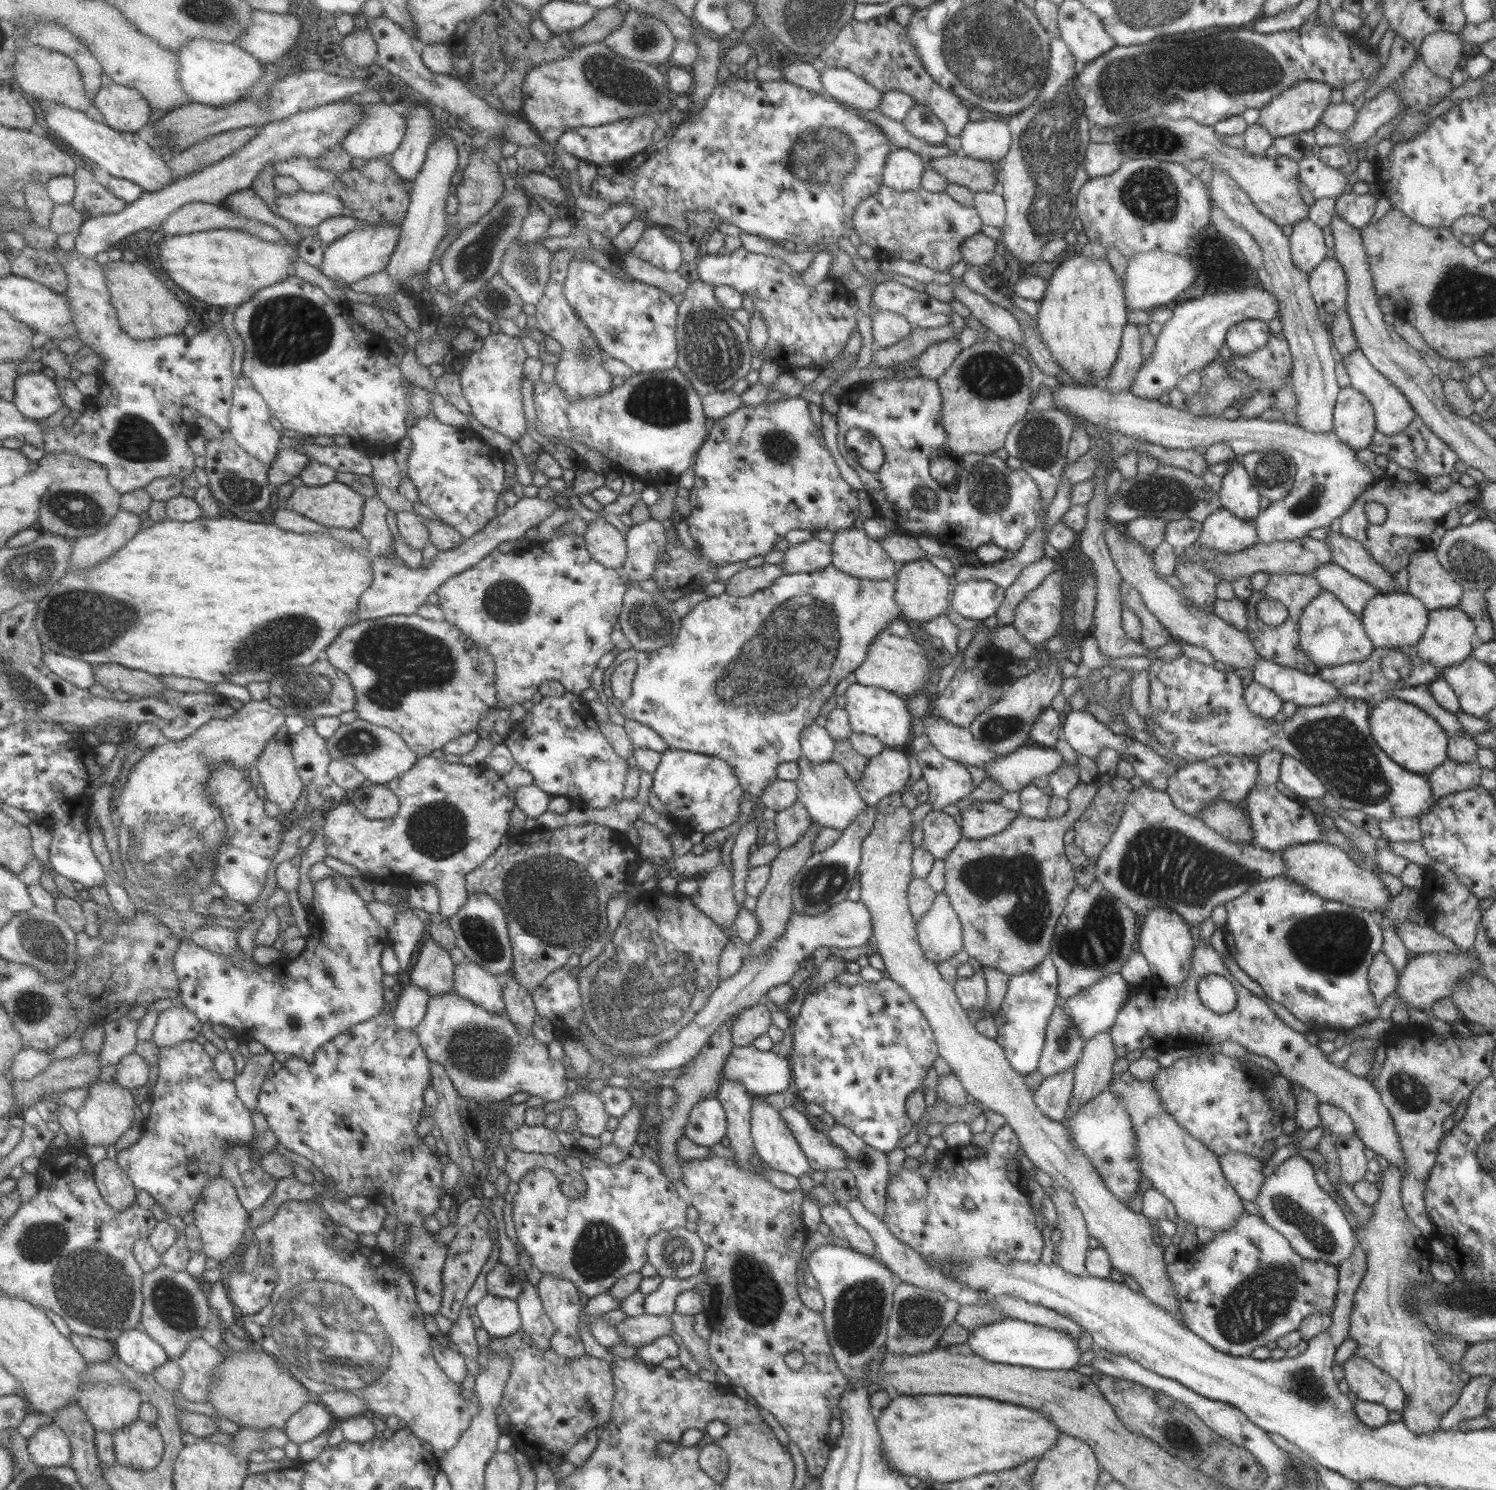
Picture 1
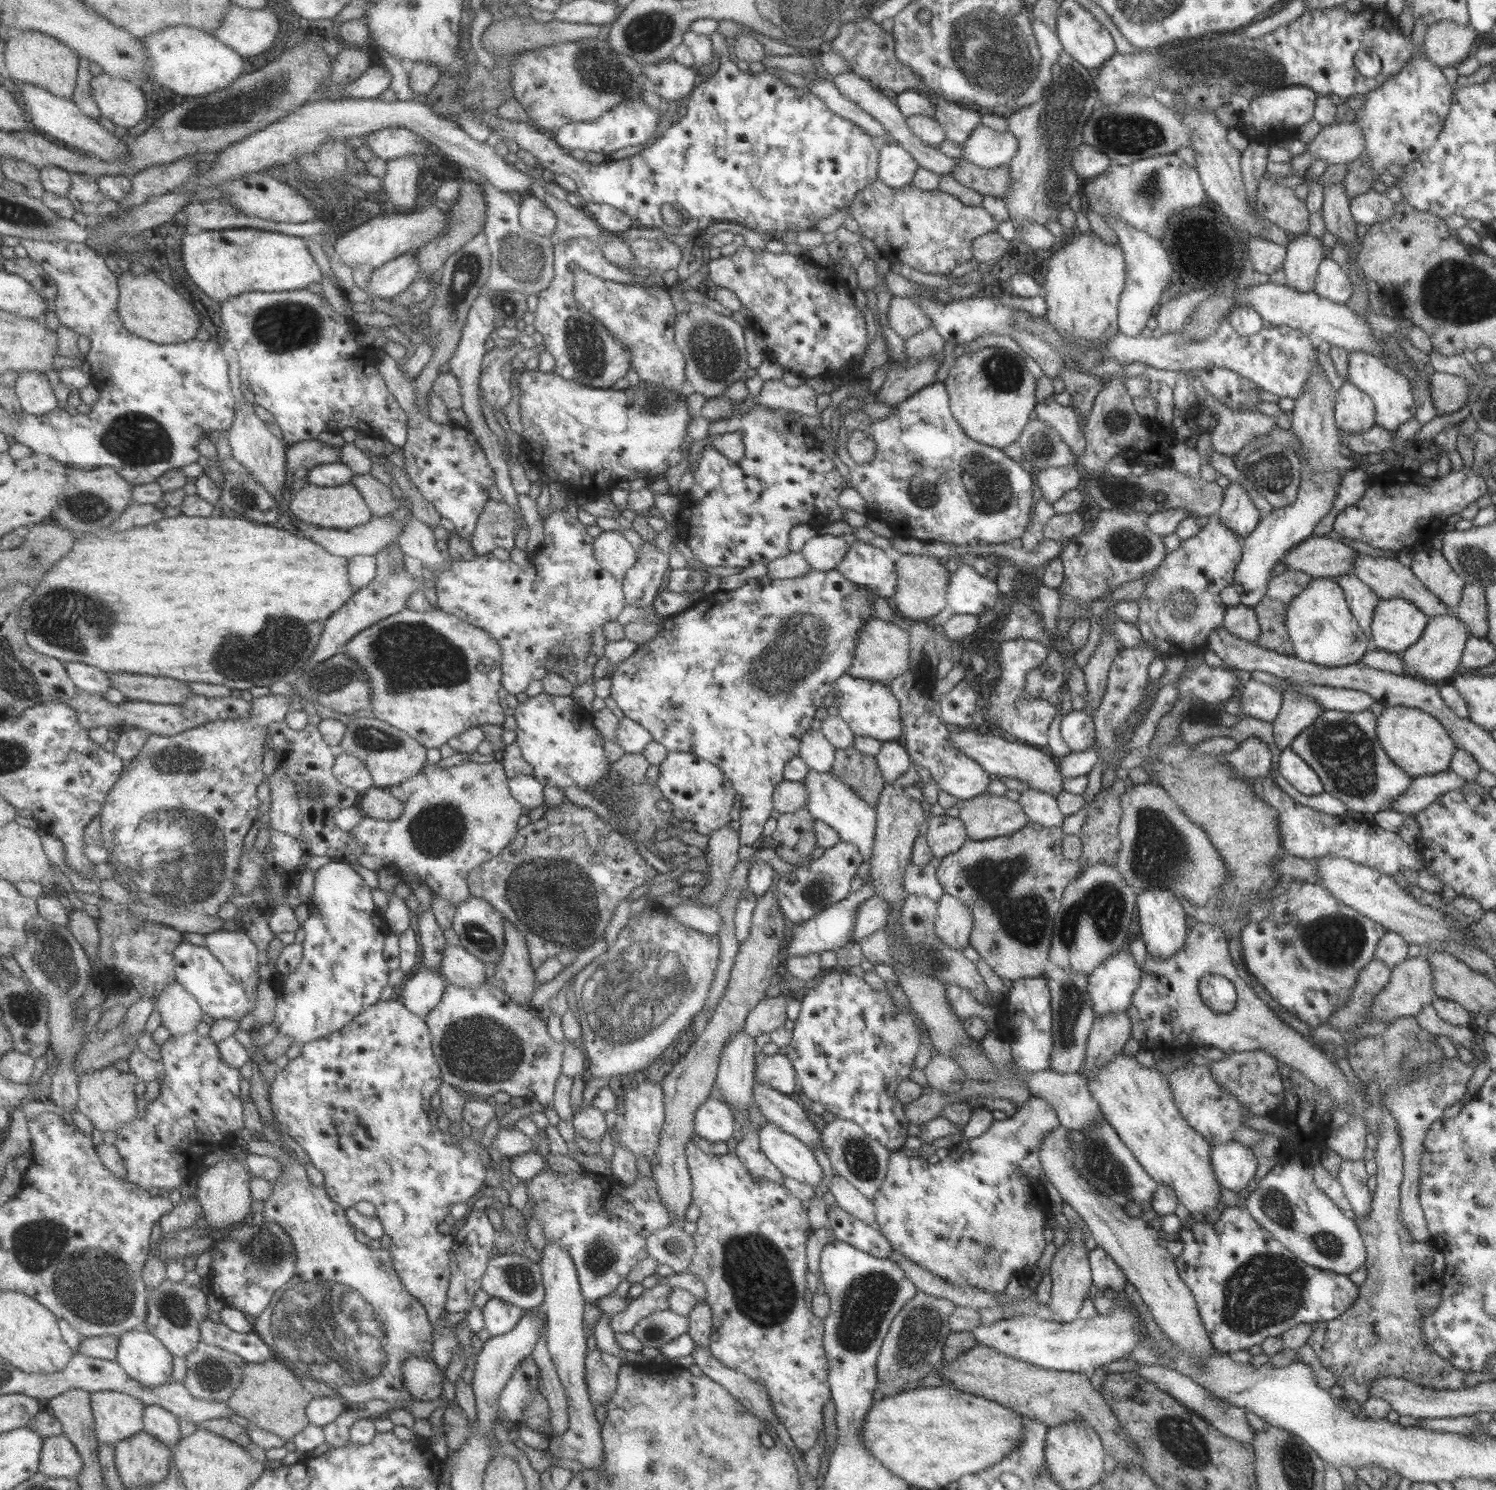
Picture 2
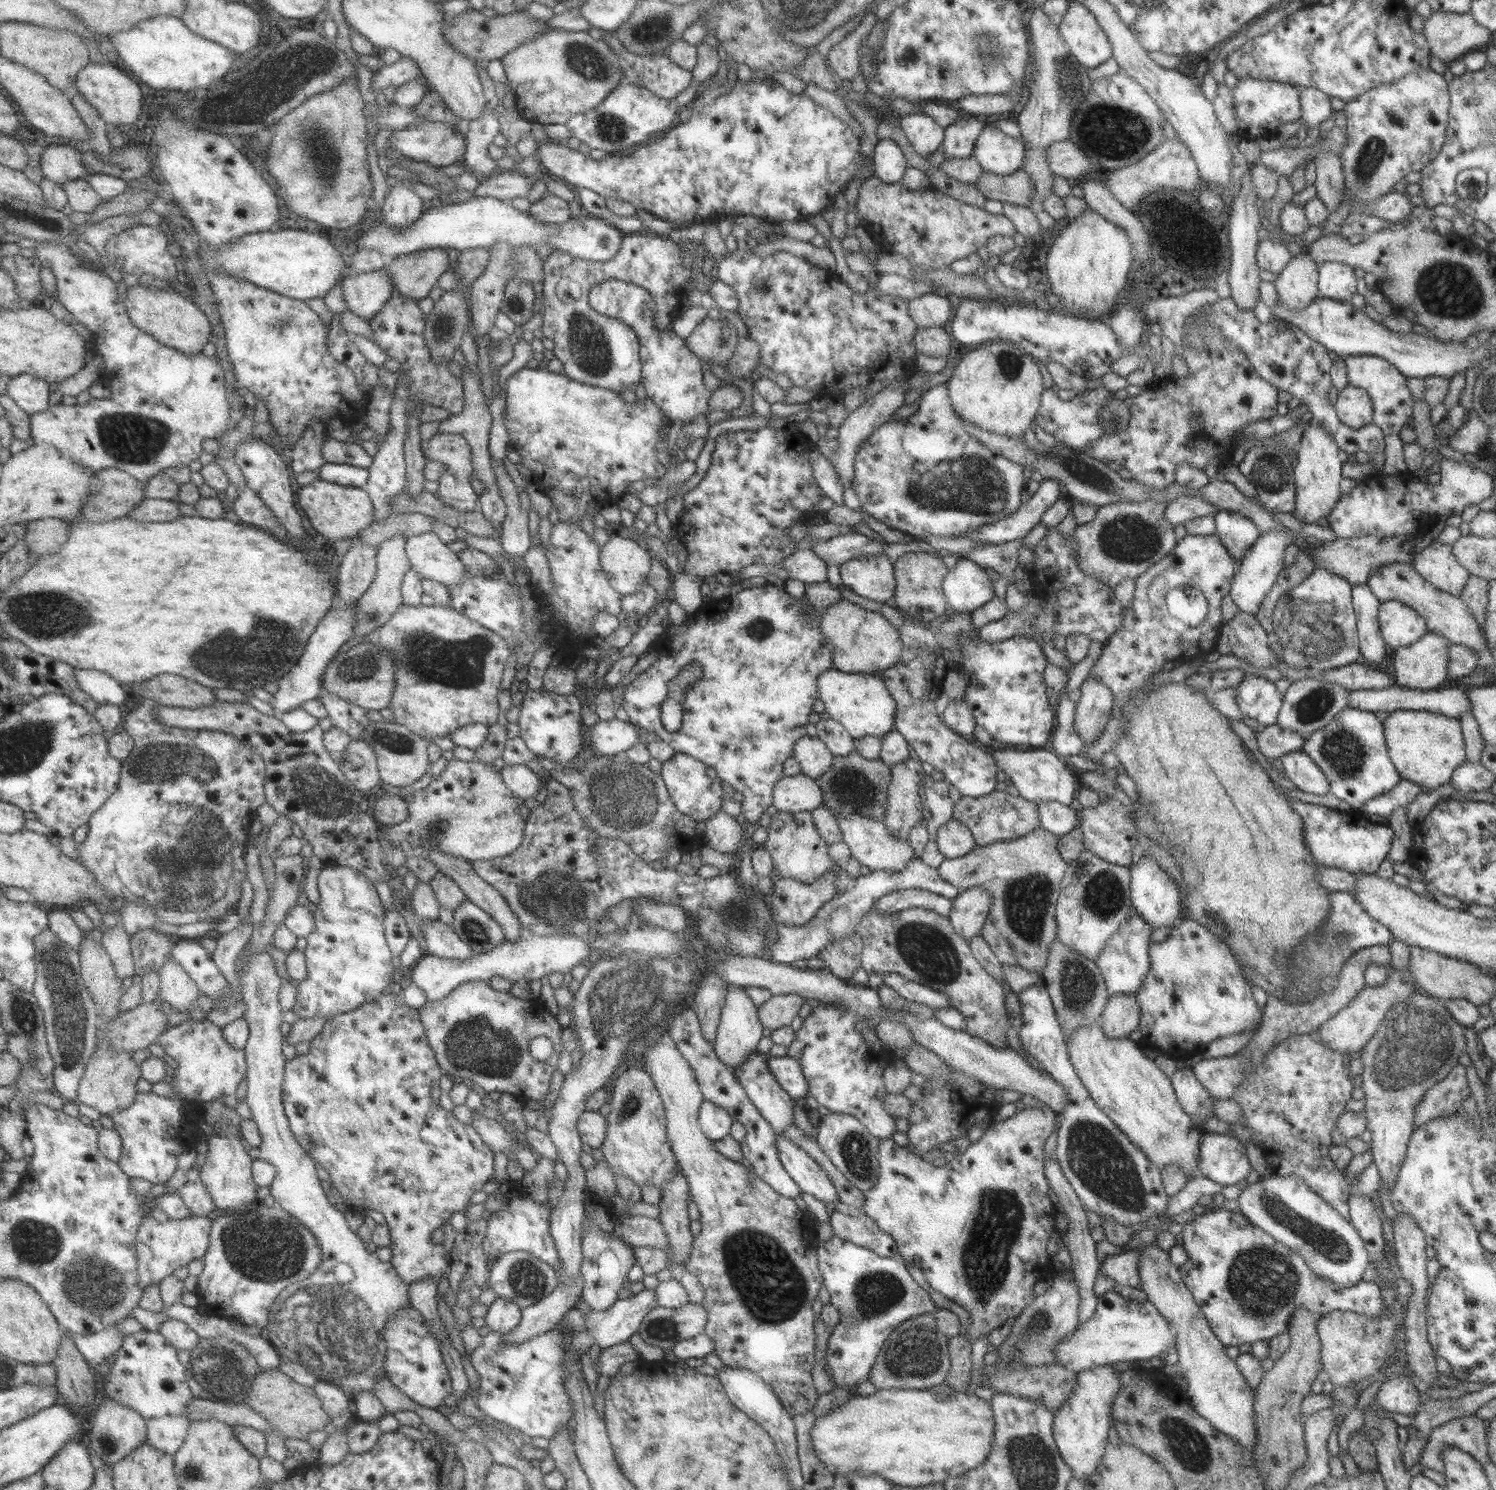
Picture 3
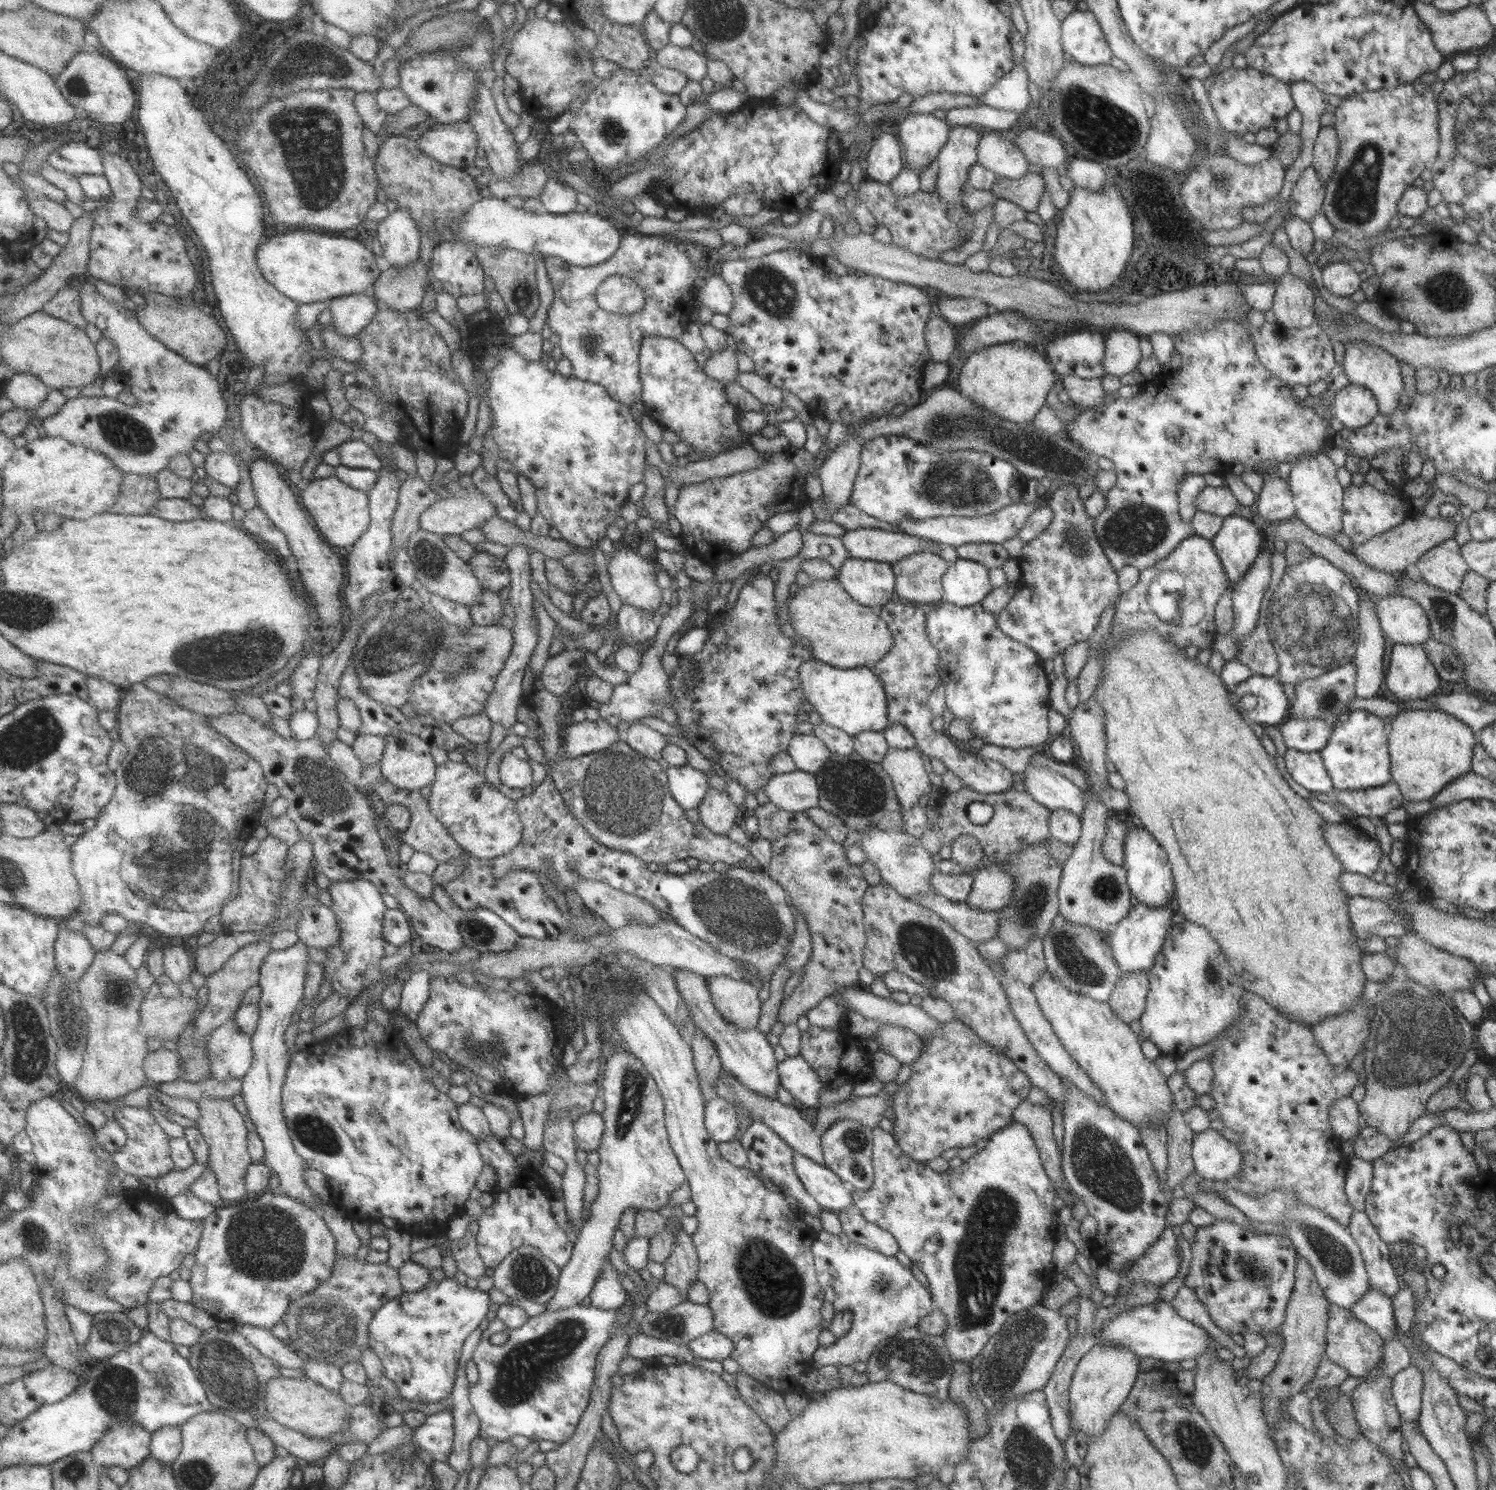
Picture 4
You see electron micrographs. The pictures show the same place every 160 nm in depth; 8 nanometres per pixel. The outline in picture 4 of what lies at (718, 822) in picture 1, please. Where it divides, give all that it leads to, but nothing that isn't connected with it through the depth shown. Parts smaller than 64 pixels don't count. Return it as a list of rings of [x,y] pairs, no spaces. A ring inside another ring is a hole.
[[[688,764],[668,766],[664,772],[668,779],[669,793],[677,805],[683,811],[697,809],[701,799],[707,795],[709,785],[705,774]]]

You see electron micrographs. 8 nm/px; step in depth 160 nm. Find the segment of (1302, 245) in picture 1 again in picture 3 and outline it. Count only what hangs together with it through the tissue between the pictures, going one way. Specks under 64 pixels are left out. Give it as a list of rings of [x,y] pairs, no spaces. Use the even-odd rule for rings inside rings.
[[[1307,252],[1292,256],[1273,282],[1285,310],[1301,310],[1318,296],[1318,264]]]

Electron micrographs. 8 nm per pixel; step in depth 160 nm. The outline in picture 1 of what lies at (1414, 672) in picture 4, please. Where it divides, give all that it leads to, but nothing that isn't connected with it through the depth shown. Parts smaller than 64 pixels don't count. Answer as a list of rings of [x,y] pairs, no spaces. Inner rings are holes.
[[[1458,605],[1432,610],[1428,611],[1428,623],[1415,648],[1424,661],[1441,671],[1471,656],[1476,643],[1475,634],[1475,625]]]

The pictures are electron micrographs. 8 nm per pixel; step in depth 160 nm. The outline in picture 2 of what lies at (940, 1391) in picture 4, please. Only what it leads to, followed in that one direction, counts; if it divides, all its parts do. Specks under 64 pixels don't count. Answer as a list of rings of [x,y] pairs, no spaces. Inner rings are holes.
[[[917,1291],[909,1300],[905,1302],[905,1306],[895,1314],[891,1324],[888,1326],[887,1334],[882,1340],[882,1345],[880,1346],[879,1354],[876,1358],[876,1374],[877,1382],[879,1385],[877,1389],[882,1391],[886,1396],[893,1396],[901,1391],[905,1391],[906,1385],[908,1387],[916,1387],[918,1381],[933,1374],[939,1370],[939,1365],[943,1363],[943,1343],[945,1342],[946,1336],[950,1333],[949,1317],[956,1308],[950,1301],[926,1296],[924,1292]]]

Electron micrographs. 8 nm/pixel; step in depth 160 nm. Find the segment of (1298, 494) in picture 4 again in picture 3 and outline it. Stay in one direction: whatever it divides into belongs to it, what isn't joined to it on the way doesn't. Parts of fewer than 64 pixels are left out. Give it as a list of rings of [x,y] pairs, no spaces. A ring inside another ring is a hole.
[[[1312,420],[1311,424],[1304,426],[1300,443],[1294,452],[1292,474],[1296,488],[1294,513],[1303,522],[1315,522],[1327,515],[1341,496],[1339,483],[1342,479],[1342,463],[1337,457],[1337,445],[1329,436],[1321,425]]]

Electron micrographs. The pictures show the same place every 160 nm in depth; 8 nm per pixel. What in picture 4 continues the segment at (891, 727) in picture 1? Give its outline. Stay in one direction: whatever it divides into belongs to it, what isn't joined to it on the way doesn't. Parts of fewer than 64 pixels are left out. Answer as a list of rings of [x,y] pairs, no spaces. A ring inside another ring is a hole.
[[[812,657],[799,665],[798,675],[806,702],[813,706],[825,724],[842,730],[850,737],[865,731],[879,732],[890,725],[886,694],[872,669],[865,666],[839,669]]]

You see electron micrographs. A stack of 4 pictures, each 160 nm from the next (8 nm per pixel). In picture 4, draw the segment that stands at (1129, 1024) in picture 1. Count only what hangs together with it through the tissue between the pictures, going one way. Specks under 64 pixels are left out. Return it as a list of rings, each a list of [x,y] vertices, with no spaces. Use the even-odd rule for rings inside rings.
[[[1184,921],[1167,929],[1146,977],[1149,990],[1138,1018],[1139,1038],[1153,1043],[1163,1055],[1178,1058],[1187,1051],[1209,1044],[1241,1012],[1245,989],[1220,946],[1209,936],[1207,929],[1198,924]]]

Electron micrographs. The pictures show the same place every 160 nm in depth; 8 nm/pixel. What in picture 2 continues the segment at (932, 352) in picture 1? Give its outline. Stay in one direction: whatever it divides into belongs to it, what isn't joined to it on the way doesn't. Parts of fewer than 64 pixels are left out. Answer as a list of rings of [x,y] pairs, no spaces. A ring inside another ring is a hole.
[[[926,358],[904,367],[894,366],[887,372],[882,385],[877,390],[877,401],[886,406],[904,401],[920,388],[933,383],[939,365],[933,358]]]

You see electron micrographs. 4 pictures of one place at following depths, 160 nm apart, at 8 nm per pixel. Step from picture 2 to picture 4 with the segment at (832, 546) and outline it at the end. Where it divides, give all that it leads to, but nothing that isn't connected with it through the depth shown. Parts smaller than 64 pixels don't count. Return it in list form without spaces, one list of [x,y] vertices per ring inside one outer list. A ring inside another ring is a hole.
[[[881,528],[845,530],[840,536],[848,558],[893,564],[914,552],[927,549],[927,541],[907,533],[884,531]]]

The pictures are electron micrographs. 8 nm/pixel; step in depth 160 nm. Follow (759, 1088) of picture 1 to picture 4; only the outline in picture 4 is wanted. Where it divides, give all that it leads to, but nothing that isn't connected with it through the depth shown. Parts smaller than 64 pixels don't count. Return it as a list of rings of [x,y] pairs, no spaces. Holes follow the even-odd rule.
[[[801,1055],[786,1056],[776,1063],[778,1082],[789,1091],[796,1104],[817,1107],[819,1092],[823,1090],[813,1068]]]

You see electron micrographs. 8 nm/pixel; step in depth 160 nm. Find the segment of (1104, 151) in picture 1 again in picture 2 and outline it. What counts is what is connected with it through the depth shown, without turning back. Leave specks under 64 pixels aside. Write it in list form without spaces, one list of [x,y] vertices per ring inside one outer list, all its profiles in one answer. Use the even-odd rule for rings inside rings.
[[[1081,143],[1072,150],[1067,166],[1073,167],[1080,177],[1089,178],[1103,173],[1111,162],[1108,154],[1098,151],[1094,146]]]

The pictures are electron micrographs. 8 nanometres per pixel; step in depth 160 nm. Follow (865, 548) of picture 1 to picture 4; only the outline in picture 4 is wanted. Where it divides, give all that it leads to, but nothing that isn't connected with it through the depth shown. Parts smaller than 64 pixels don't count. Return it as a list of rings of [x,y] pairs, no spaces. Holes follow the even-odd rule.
[[[847,558],[835,578],[855,602],[877,610],[895,599],[891,566],[885,562]]]

